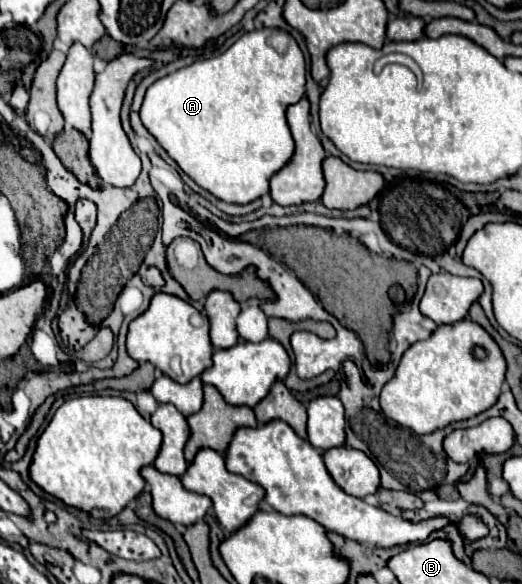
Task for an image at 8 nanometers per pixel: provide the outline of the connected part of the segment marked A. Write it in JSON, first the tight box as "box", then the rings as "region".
{"box":[140,29,306,205],"region":[[[268,29],[244,33],[222,55],[154,81],[140,109],[142,125],[180,169],[226,203],[246,205],[270,193],[270,177],[294,155],[286,109],[304,97],[306,63],[294,39],[288,53],[280,55],[266,43],[268,33]]]}

